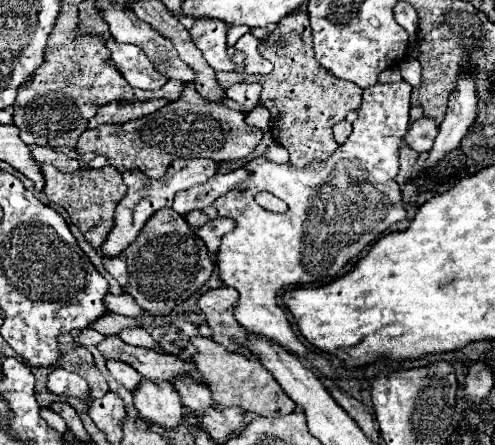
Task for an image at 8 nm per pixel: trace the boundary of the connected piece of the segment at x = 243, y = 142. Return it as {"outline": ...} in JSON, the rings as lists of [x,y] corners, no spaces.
{"outline":[[[188,84],[182,94],[184,96],[180,100],[166,104],[150,116],[126,122],[122,126],[104,124],[94,130],[86,130],[78,140],[76,152],[96,152],[98,156],[106,156],[108,164],[118,172],[136,168],[150,178],[162,178],[168,164],[176,158],[210,158],[216,162],[242,160],[262,140],[262,130],[248,126],[240,112],[218,102],[204,100],[192,84]]]}

